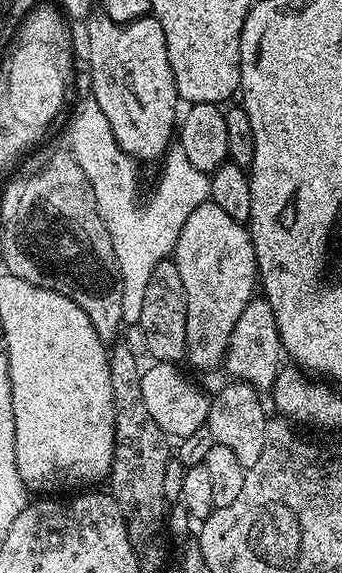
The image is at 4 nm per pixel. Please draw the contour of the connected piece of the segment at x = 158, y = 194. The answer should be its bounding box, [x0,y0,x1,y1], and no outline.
[69,97,211,324]

